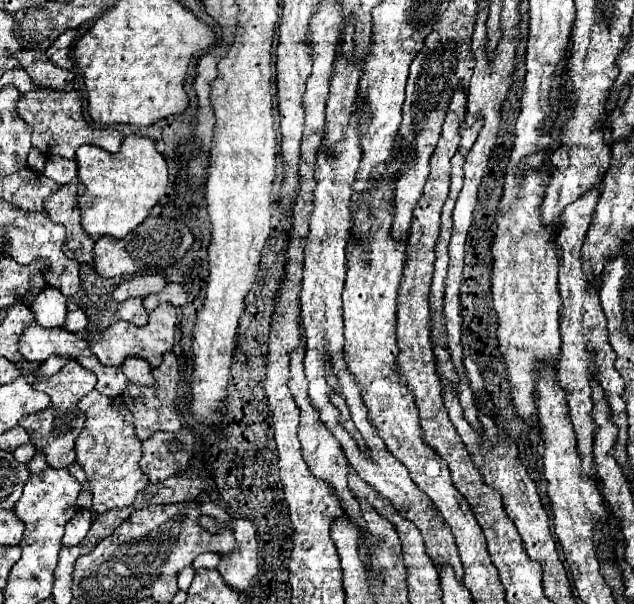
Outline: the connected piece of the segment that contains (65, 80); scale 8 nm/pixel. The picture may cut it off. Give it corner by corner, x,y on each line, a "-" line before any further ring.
24,50
24,52
16,54
16,60
18,60
20,68
24,68
32,76
32,82
36,86
70,90
72,78
74,78
72,72
70,70
62,70
58,66
52,66
52,62
48,62
44,52

